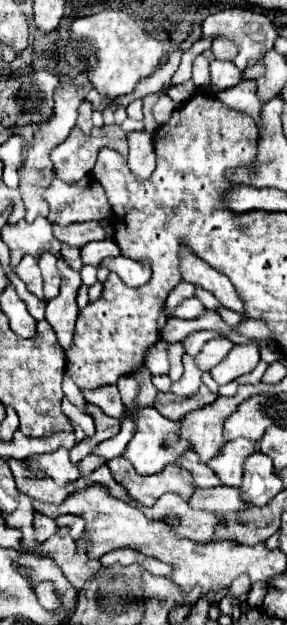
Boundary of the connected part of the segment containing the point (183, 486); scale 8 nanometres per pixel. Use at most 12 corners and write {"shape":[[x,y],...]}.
{"shape":[[124,456],[106,464],[114,480],[142,506],[166,492],[188,500],[190,472],[174,464],[140,476]]}

